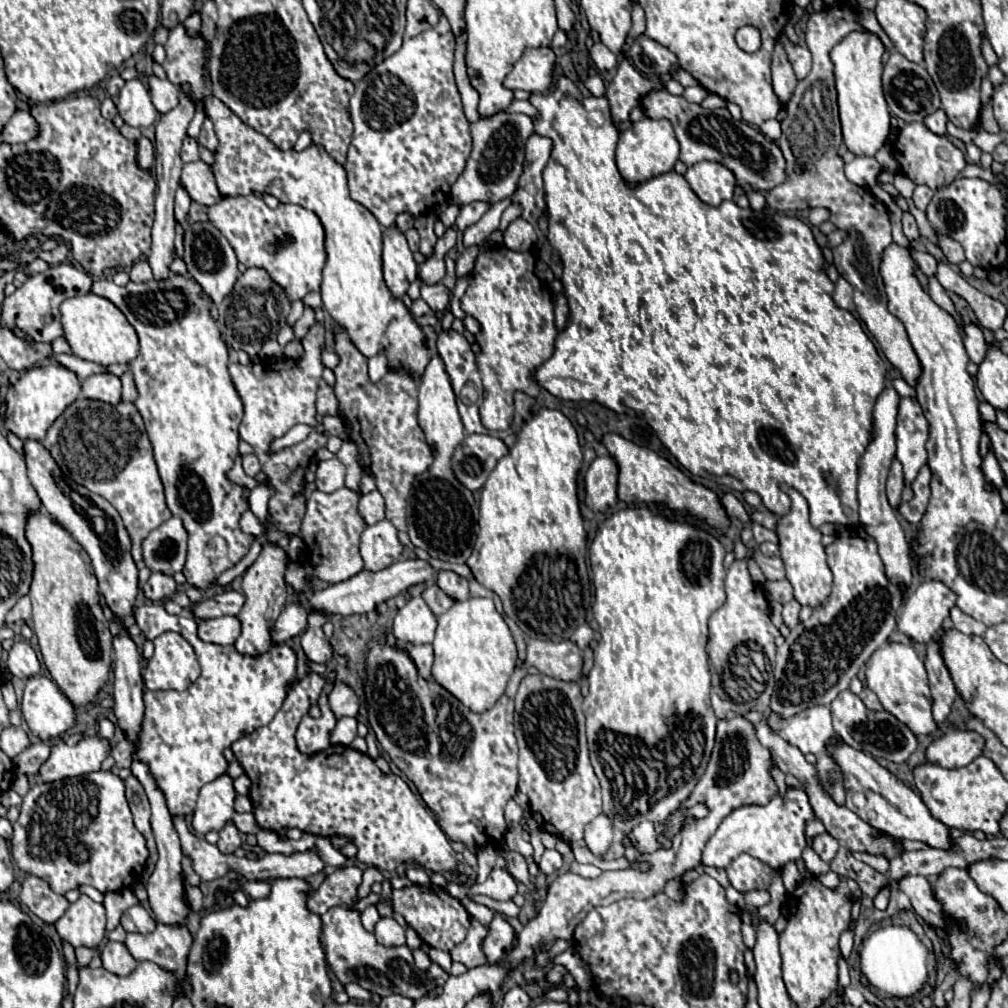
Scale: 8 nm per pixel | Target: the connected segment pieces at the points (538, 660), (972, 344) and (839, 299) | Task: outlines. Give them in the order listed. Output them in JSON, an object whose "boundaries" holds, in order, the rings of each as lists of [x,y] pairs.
{"boundaries":[[[[528,639],[526,643],[526,665],[534,665],[542,675],[558,681],[580,681],[584,653],[572,641],[540,641]]],[[[966,325],[964,331],[966,331],[966,339],[964,339],[966,353],[968,353],[970,361],[974,361],[978,365],[986,357],[986,341],[984,341],[982,329],[978,325]]],[[[838,277],[832,299],[834,299],[834,303],[836,303],[840,309],[846,309],[846,311],[854,313],[856,307],[854,307],[854,301],[852,301],[852,287],[850,287],[850,283],[848,283],[844,277]]]]}

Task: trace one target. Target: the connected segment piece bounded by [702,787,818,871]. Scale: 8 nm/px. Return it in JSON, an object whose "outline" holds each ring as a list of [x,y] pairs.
{"outline":[[[788,787],[784,797],[778,793],[766,805],[742,805],[734,809],[708,839],[702,853],[702,863],[710,867],[728,867],[740,853],[748,853],[778,871],[786,863],[800,859],[806,847],[806,823],[810,821],[818,821],[818,817],[810,807],[804,787]]]}

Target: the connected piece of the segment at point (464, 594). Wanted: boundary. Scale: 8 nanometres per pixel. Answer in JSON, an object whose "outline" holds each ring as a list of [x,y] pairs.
{"outline":[[[440,571],[438,577],[436,577],[436,583],[442,591],[446,591],[456,601],[464,601],[464,599],[470,597],[468,581],[454,571]]]}

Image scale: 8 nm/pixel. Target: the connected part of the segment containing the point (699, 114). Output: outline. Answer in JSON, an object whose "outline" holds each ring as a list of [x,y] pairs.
{"outline":[[[666,89],[650,93],[642,99],[646,115],[652,119],[670,119],[680,141],[680,159],[690,167],[696,161],[716,161],[728,167],[740,187],[752,187],[768,191],[786,179],[784,157],[774,141],[764,137],[754,125],[736,121],[728,109],[706,109],[696,103],[688,103],[684,97],[674,97]]]}

